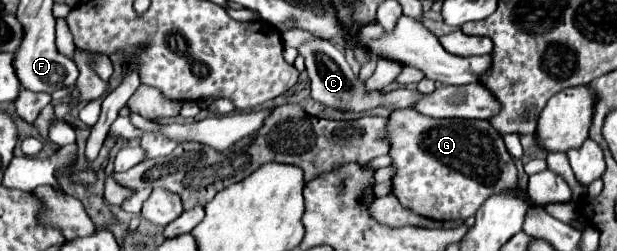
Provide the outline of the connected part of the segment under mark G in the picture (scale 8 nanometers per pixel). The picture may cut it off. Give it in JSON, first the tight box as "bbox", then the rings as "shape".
{"bbox":[388,110,518,222],"shape":[[[394,110],[388,118],[388,144],[390,144],[390,152],[388,156],[392,158],[392,168],[396,170],[394,176],[392,176],[392,192],[396,194],[396,198],[400,198],[400,204],[406,208],[406,210],[412,210],[414,214],[420,214],[424,218],[430,218],[430,220],[440,220],[440,222],[446,222],[446,220],[466,220],[470,216],[474,216],[478,212],[478,208],[484,204],[484,198],[504,190],[504,188],[516,188],[518,186],[518,176],[516,176],[516,166],[514,166],[514,160],[512,156],[508,154],[506,146],[504,146],[504,140],[502,140],[502,134],[496,132],[496,128],[490,124],[490,122],[484,122],[484,120],[450,120],[450,118],[428,118],[416,110]]]}

